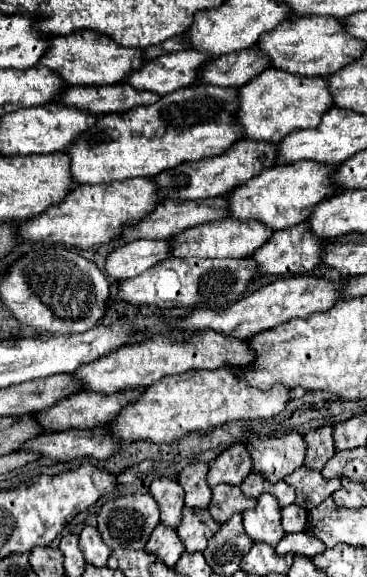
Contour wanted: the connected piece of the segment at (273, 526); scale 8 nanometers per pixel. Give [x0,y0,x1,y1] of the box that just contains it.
[243,495,285,547]

